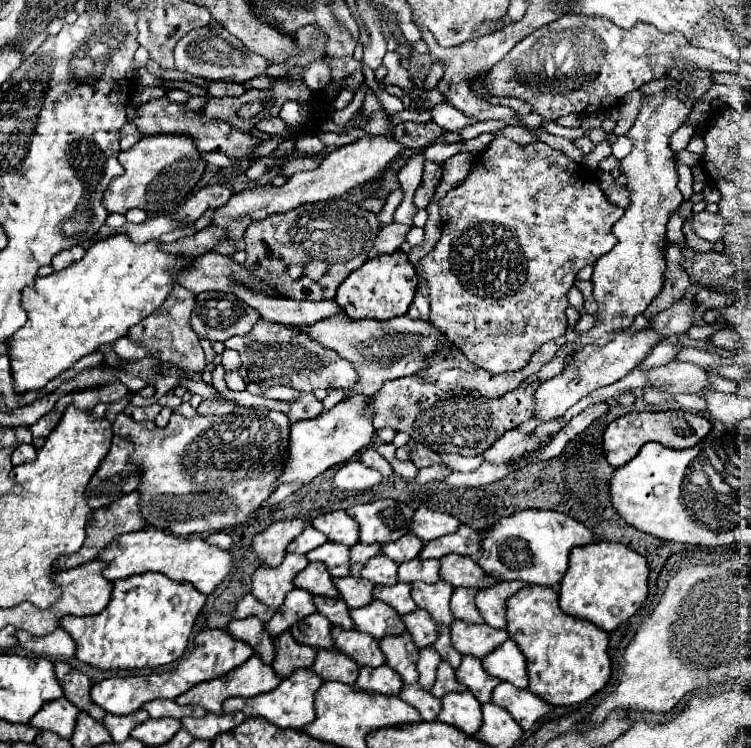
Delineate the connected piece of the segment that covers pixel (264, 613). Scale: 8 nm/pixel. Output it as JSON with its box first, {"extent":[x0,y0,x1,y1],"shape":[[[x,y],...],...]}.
{"extent":[233,595,273,623],"shape":[[[245,595],[239,603],[237,603],[237,607],[235,607],[235,611],[233,611],[233,619],[245,619],[245,617],[251,617],[251,615],[255,615],[255,617],[259,617],[263,623],[267,623],[271,617],[273,617],[273,609],[269,609],[267,605],[263,605],[261,601],[257,601],[253,595]]]}

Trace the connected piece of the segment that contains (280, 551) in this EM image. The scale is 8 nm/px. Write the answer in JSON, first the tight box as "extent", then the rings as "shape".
{"extent":[251,521,307,567],"shape":[[[279,521],[269,525],[265,531],[257,533],[257,537],[253,537],[251,541],[251,551],[255,553],[255,557],[267,565],[267,567],[277,567],[281,565],[283,557],[285,557],[285,549],[287,545],[303,531],[307,523],[303,521]]]}

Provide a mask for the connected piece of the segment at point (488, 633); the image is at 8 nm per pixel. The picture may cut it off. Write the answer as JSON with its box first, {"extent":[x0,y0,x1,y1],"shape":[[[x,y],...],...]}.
{"extent":[449,621,509,657],"shape":[[[453,621],[449,629],[451,629],[451,643],[461,655],[485,657],[487,653],[491,653],[495,647],[499,647],[503,641],[509,639],[507,631],[489,627],[485,623],[471,625],[465,621]]]}

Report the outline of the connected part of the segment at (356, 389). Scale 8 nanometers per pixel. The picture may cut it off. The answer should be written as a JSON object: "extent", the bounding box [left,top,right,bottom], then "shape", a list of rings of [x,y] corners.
{"extent":[297,315,447,399],"shape":[[[335,315],[321,319],[315,325],[301,325],[297,329],[307,337],[311,337],[313,341],[321,343],[325,349],[331,349],[343,359],[351,361],[351,365],[359,375],[359,381],[351,389],[343,391],[345,399],[355,395],[377,393],[377,389],[381,389],[385,381],[417,373],[427,365],[427,355],[435,349],[441,349],[447,343],[445,333],[435,329],[435,325],[425,323],[421,319],[411,319],[409,315],[393,317],[387,321],[377,321],[377,319],[353,321],[349,317]]]}

